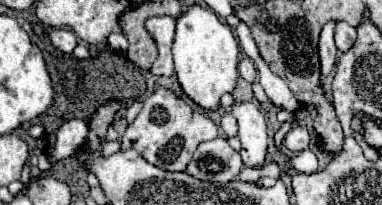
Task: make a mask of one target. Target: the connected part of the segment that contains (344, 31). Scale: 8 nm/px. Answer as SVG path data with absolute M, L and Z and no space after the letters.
M340 21L336 25L336 35L334 37L336 37L336 47L340 51L348 51L356 41L356 27L348 25L346 21Z

